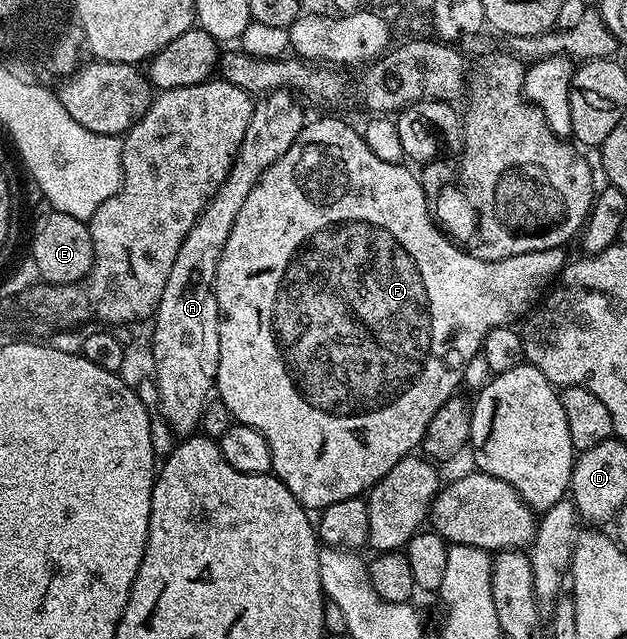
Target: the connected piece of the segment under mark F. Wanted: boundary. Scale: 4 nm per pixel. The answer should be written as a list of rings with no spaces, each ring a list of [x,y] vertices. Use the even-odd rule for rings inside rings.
[[[337,117],[310,120],[299,131],[295,143],[291,143],[287,155],[261,176],[251,195],[247,195],[247,203],[239,207],[239,215],[235,215],[231,235],[227,235],[223,255],[217,264],[213,290],[219,303],[221,322],[216,396],[226,405],[236,424],[255,427],[255,431],[267,439],[267,447],[271,447],[273,476],[279,478],[287,491],[291,491],[297,502],[309,511],[323,510],[331,503],[339,503],[339,499],[368,494],[379,479],[399,463],[399,459],[410,456],[416,450],[413,448],[424,442],[427,423],[431,423],[435,411],[462,388],[467,363],[481,352],[483,339],[487,339],[495,327],[512,326],[516,317],[524,318],[558,280],[567,264],[564,248],[531,251],[527,255],[511,255],[498,261],[473,257],[443,232],[431,212],[431,201],[423,191],[422,178],[417,178],[408,168],[413,170],[405,163],[379,159],[362,134]]]

